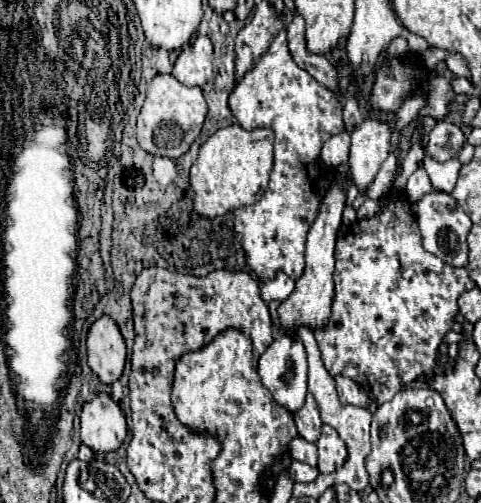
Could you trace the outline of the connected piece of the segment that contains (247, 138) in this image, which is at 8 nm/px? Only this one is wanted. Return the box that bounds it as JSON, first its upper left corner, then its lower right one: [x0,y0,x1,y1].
[191,125,273,217]

